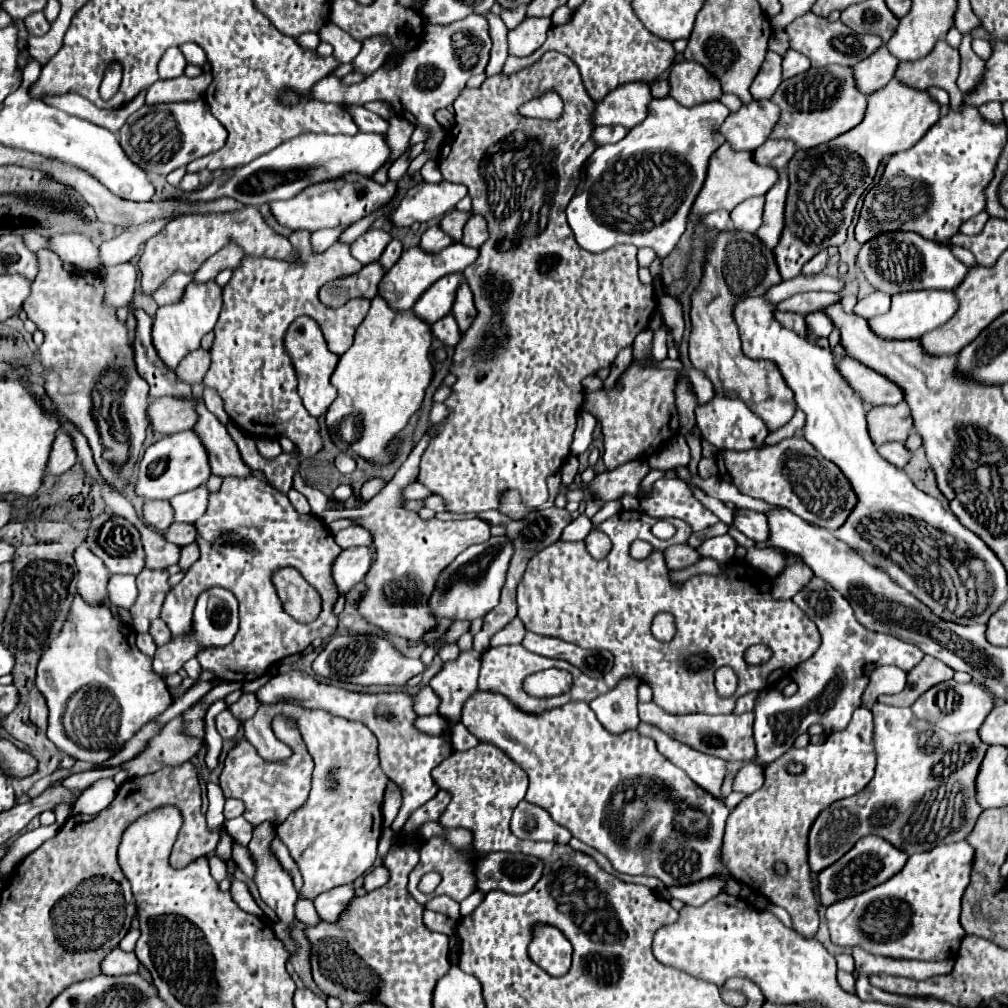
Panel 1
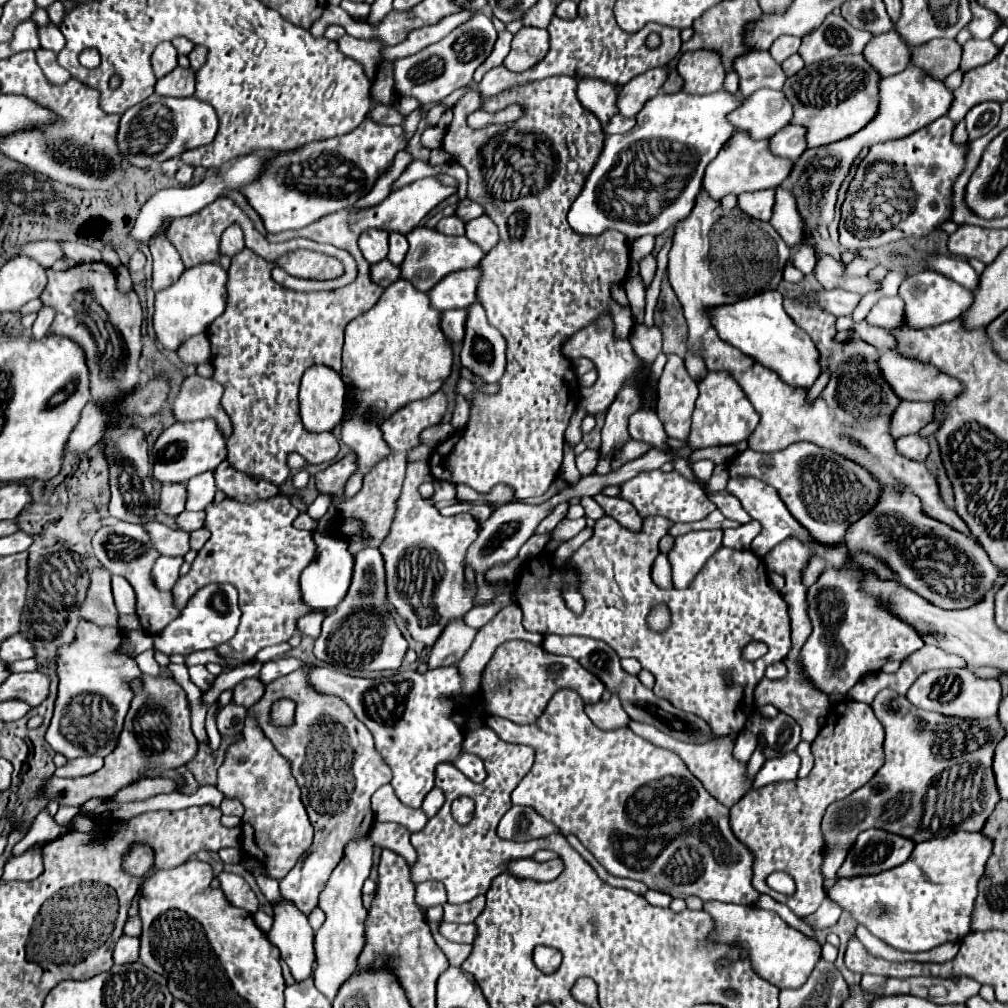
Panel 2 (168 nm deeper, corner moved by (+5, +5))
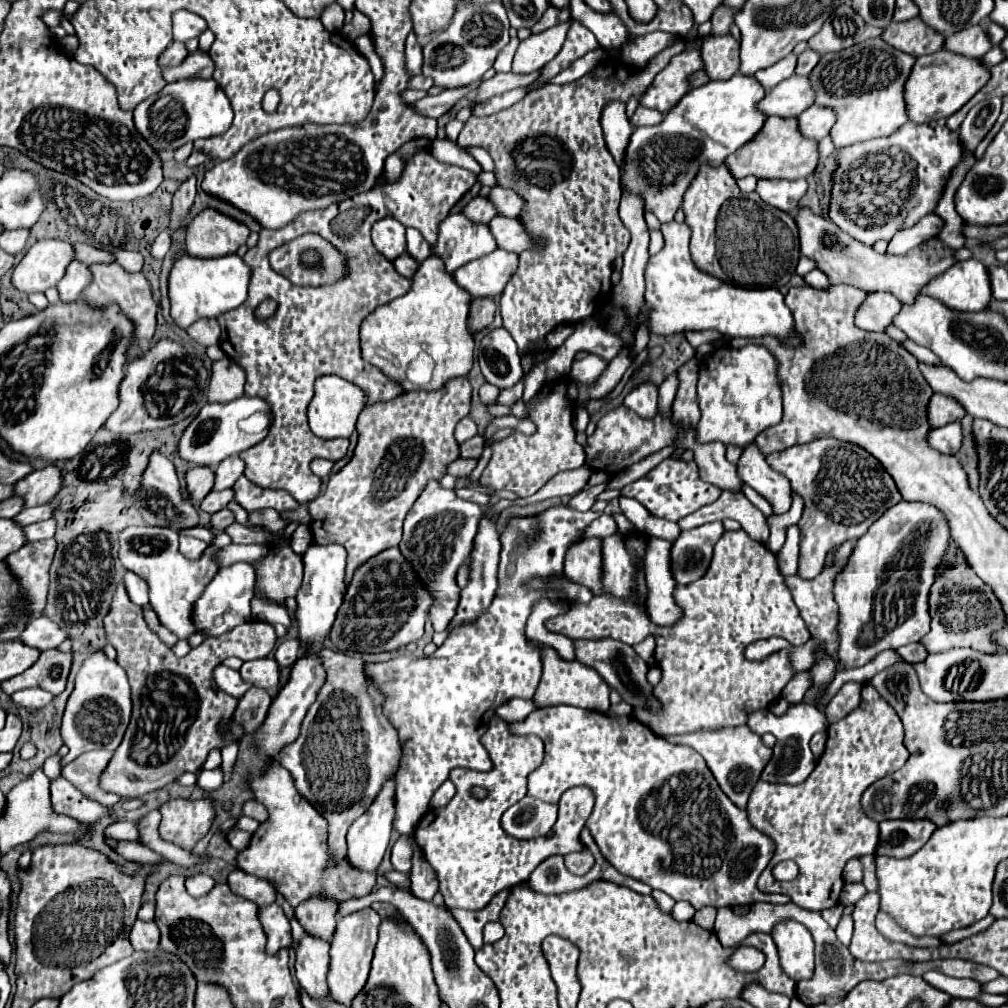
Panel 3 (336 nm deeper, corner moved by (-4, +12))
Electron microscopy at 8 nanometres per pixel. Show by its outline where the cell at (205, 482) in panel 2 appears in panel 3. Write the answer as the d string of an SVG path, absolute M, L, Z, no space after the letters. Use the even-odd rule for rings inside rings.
M230 456L224 462L220 462L214 470L214 488L212 490L226 490L232 488L234 482L242 476L244 462L238 456Z

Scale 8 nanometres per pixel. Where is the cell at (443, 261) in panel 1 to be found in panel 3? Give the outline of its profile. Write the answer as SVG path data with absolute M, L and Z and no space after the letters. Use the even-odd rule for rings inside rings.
M450 214L438 226L438 240L432 246L432 254L436 254L452 274L470 260L482 258L496 248L486 224L474 224L464 214Z

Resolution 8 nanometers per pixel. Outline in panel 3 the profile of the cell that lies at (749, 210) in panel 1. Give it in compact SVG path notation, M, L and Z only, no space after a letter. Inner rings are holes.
M758 180L756 192L770 206L776 206L778 210L784 210L784 212L792 212L792 210L796 210L806 188L808 188L806 180L794 180L794 182L788 182L788 180Z

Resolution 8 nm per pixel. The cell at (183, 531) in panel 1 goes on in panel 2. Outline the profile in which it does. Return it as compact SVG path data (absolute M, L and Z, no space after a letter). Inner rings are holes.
M183 511L181 515L177 515L177 525L187 533L203 527L203 523L205 523L205 511Z

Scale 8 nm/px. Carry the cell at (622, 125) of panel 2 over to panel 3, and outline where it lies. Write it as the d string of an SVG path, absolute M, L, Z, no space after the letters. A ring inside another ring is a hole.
M638 106L636 112L630 116L630 124L632 126L654 126L658 122L662 122L662 112L650 110L650 108L642 108L642 106Z

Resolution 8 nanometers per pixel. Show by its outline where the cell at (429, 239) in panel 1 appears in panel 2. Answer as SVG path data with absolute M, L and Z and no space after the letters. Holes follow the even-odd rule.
M457 215L443 217L443 219L437 223L437 229L439 229L441 233L447 233L447 235L465 235L465 221L459 219Z

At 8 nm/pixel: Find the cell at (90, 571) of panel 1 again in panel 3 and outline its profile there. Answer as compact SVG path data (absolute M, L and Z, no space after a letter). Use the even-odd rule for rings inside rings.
M116 586L112 606L104 616L108 642L116 648L116 662L126 670L132 686L132 718L122 744L116 748L110 764L100 774L100 788L120 798L138 798L146 792L174 782L182 772L196 772L210 748L222 748L218 724L224 722L232 730L232 738L244 736L240 724L232 722L236 698L216 688L212 670L228 656L258 660L268 656L276 646L274 626L250 620L218 638L206 638L184 658L176 658L172 650L158 640L146 626L142 608L132 604L124 586Z

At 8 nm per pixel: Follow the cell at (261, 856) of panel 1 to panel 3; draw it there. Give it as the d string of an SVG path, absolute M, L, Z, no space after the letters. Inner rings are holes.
M304 934L298 942L292 940L292 950L296 952L296 978L300 986L314 998L328 996L326 972L328 972L328 950L330 944Z

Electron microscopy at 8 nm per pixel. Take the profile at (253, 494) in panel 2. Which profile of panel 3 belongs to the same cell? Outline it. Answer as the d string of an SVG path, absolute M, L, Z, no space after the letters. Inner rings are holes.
M240 476L236 480L236 486L232 486L236 502L246 510L256 508L274 508L278 512L296 508L298 502L284 490L262 490L262 486L256 486L254 482L248 482L248 478Z

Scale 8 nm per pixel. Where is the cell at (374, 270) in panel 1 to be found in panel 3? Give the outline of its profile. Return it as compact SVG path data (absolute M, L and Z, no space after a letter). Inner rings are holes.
M404 252L404 254L400 254L392 264L394 264L396 272L398 272L400 276L404 276L404 278L412 278L412 276L414 276L414 272L416 272L416 268L418 268L418 262L416 262L416 260L412 260L406 252Z

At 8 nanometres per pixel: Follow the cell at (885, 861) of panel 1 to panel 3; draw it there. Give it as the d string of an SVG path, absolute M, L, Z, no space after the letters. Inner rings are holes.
M884 820L880 822L876 856L908 858L928 842L934 830L936 826L930 820Z

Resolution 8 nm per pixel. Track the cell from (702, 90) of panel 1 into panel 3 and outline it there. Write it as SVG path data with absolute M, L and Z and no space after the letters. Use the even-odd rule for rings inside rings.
M726 34L726 36L710 36L702 42L702 60L704 60L704 72L710 80L730 80L738 68L740 68L740 56L738 56L738 42Z

